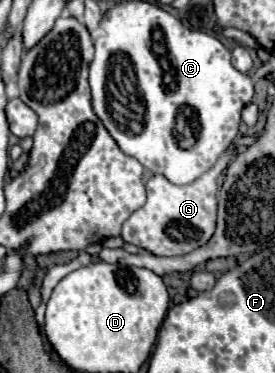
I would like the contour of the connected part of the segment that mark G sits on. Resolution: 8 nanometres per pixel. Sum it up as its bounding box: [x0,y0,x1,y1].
[121,168,219,256]

